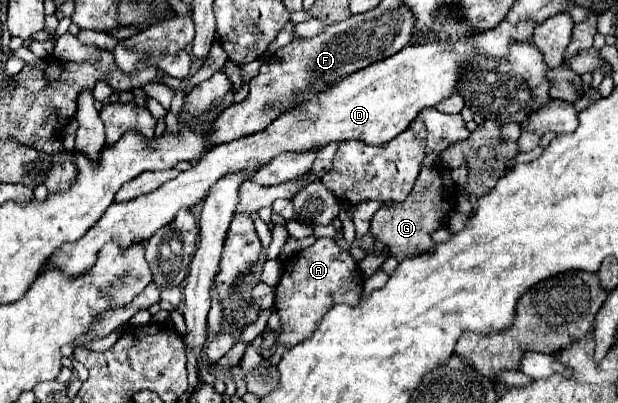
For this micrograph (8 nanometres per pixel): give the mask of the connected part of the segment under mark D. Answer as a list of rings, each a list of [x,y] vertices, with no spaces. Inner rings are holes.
[[[503,20],[497,28],[487,30],[485,34],[475,38],[423,46],[409,44],[393,58],[385,58],[385,62],[375,62],[365,70],[357,70],[357,74],[343,78],[339,84],[333,84],[313,100],[297,106],[293,112],[285,112],[265,130],[243,136],[229,144],[209,148],[191,170],[179,172],[177,178],[165,182],[165,186],[161,186],[159,190],[153,190],[129,202],[111,204],[103,218],[93,228],[89,228],[83,238],[59,246],[47,260],[47,268],[59,268],[61,272],[65,272],[65,276],[77,278],[79,274],[91,270],[103,244],[115,242],[119,248],[129,248],[133,244],[147,242],[159,228],[173,222],[173,216],[177,216],[181,208],[191,210],[193,206],[203,202],[217,180],[235,172],[257,172],[283,152],[311,152],[321,150],[331,142],[345,140],[361,140],[371,146],[381,146],[401,134],[413,122],[419,110],[435,106],[455,90],[459,74],[457,70],[471,54],[483,54],[497,60],[505,58],[513,42],[531,42],[533,28],[535,22],[521,22],[511,26]]]

